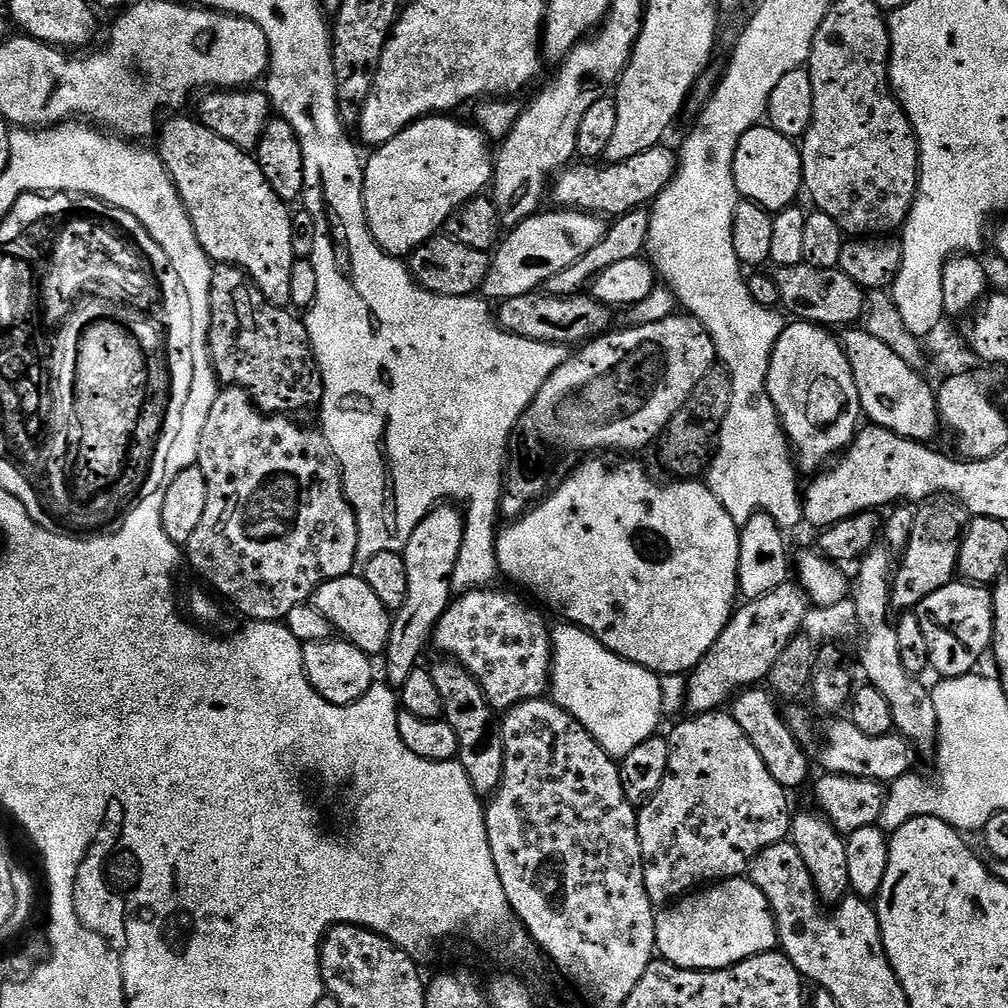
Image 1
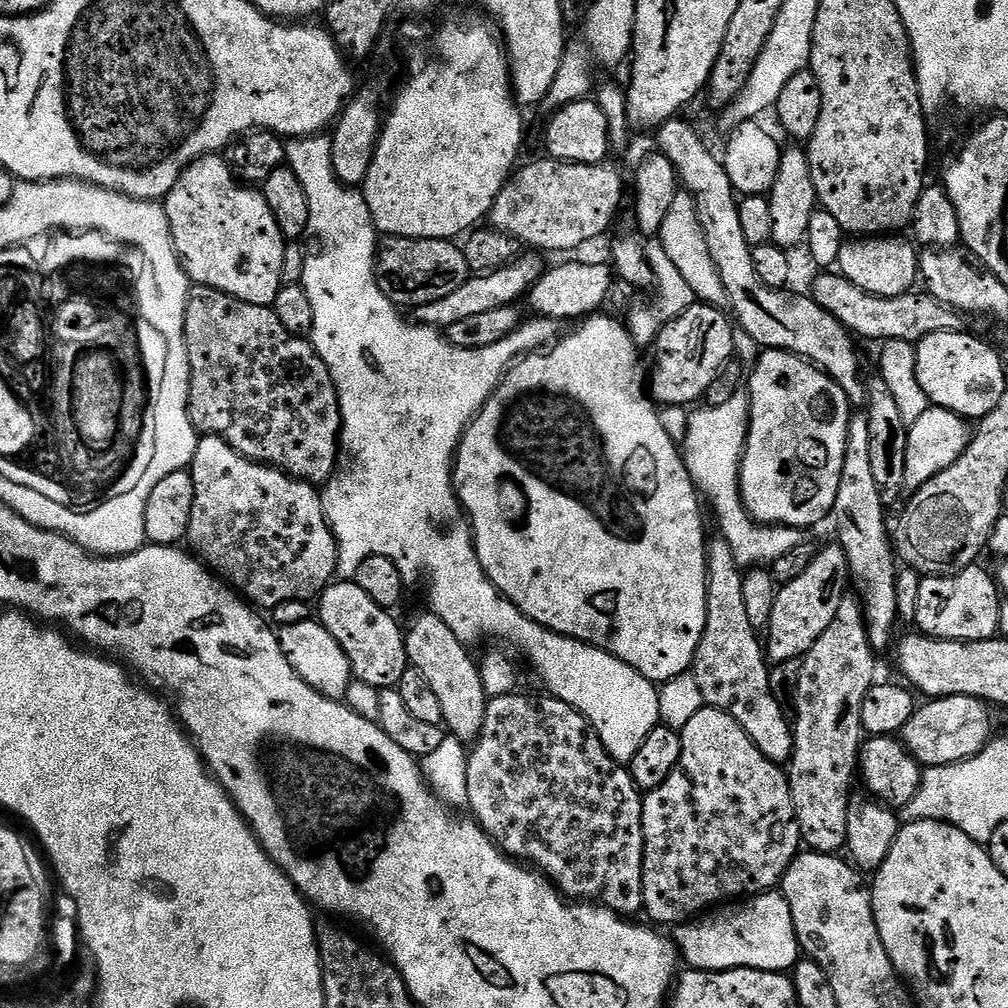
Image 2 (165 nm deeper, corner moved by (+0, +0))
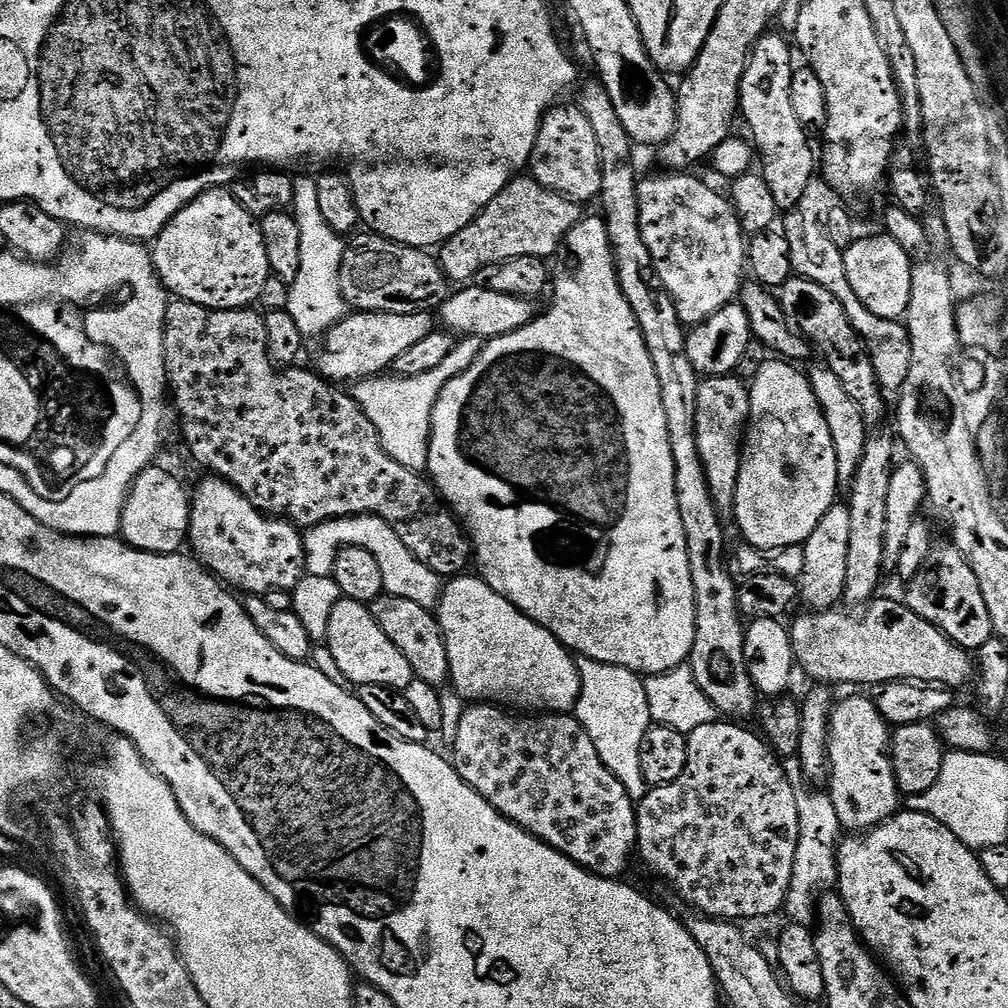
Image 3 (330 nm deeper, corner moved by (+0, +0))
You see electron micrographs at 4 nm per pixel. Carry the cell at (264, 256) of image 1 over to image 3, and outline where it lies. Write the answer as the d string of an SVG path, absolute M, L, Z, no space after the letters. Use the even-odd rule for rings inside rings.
M227 187L209 188L190 202L156 237L151 245L152 264L160 283L175 299L194 302L207 308L246 308L264 292L270 281L270 258L266 258L266 242L262 238L257 217L240 205L239 199L228 193Z

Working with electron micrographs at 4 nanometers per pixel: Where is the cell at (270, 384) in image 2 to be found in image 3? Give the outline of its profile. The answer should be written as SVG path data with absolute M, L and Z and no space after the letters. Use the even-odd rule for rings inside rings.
M173 299L168 305L166 310L166 318L164 319L164 361L166 362L166 374L168 375L168 388L171 389L170 396L174 401L174 408L180 411L180 428L184 431L184 440L188 443L188 452L201 464L202 467L208 468L207 470L211 475L220 476L224 480L229 480L239 492L246 497L246 499L257 508L260 512L266 513L273 518L281 520L291 520L293 524L299 526L301 529L307 530L316 524L321 524L327 520L341 520L347 516L380 516L391 524L394 531L398 534L398 538L402 538L402 542L406 546L406 550L410 550L410 554L414 554L414 558L418 558L418 562L422 562L426 566L430 566L430 570L434 570L442 578L455 578L461 574L469 571L470 565L474 560L474 553L472 550L472 542L468 539L465 529L462 527L459 519L446 507L441 495L436 491L435 487L419 471L402 466L398 462L394 462L394 458L390 458L390 454L382 446L378 430L374 426L374 422L370 422L370 418L366 418L366 414L358 406L358 402L347 391L343 392L343 387L337 386L331 380L325 380L319 372L313 370L311 367L300 368L301 366L284 366L279 368L278 365L270 358L268 347L266 346L266 322L263 315L258 311L253 310L251 307L246 308L207 308L206 306L198 306L194 302L186 302L185 300Z

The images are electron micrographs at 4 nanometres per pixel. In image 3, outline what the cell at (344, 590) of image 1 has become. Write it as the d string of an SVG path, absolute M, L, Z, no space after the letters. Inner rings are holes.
M341 598L338 606L334 606L330 614L330 626L326 626L326 647L337 670L345 676L343 679L349 685L369 684L402 690L410 686L414 678L410 662L406 662L406 654L402 654L402 650L398 650L398 646L394 646L394 642L386 638L382 626L374 622L371 607L362 602Z

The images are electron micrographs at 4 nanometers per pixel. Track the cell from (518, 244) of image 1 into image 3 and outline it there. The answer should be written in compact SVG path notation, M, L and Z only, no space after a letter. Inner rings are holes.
M353 311L319 337L315 371L325 380L333 382L355 382L379 376L387 373L392 363L406 350L410 350L410 346L426 338L426 334L437 331L437 328L437 321L431 311L414 314Z

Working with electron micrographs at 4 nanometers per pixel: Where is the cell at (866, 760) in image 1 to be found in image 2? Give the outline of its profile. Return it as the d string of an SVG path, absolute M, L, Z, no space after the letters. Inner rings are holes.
M938 696L924 703L917 707L916 713L898 736L909 754L925 769L969 760L993 739L992 716L985 701L973 696Z

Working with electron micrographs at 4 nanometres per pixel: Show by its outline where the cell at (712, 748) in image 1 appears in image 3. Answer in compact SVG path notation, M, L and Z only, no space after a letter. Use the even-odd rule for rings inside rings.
M717 722L698 726L698 730L687 733L688 757L686 758L686 770L674 778L669 784L657 784L638 802L636 810L636 846L639 859L644 859L644 864L656 876L661 876L686 903L689 909L706 916L715 916L722 920L733 922L745 922L744 920L756 920L759 916L772 916L781 911L787 891L790 890L790 880L794 867L794 854L798 849L799 820L798 807L794 800L794 790L787 781L784 773L784 765L781 757L772 751L771 747L759 735L747 732L739 728L736 722Z

